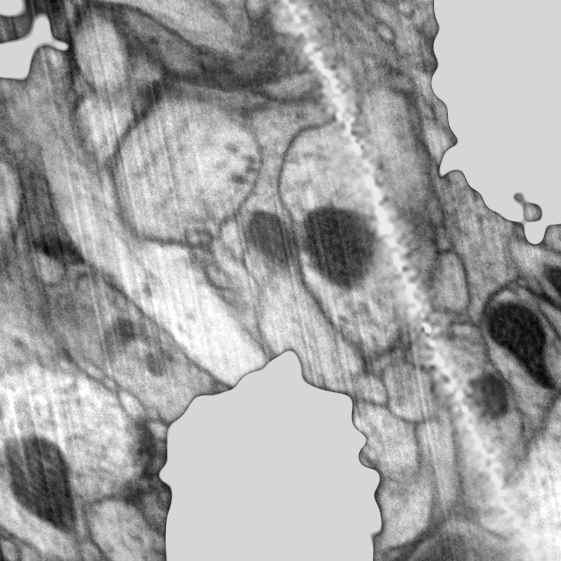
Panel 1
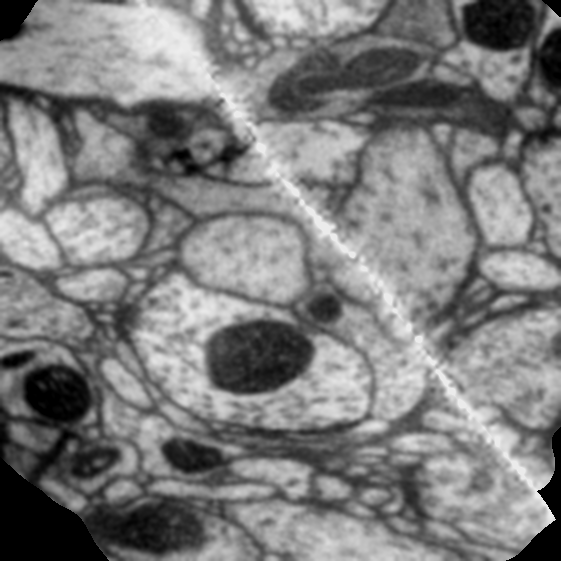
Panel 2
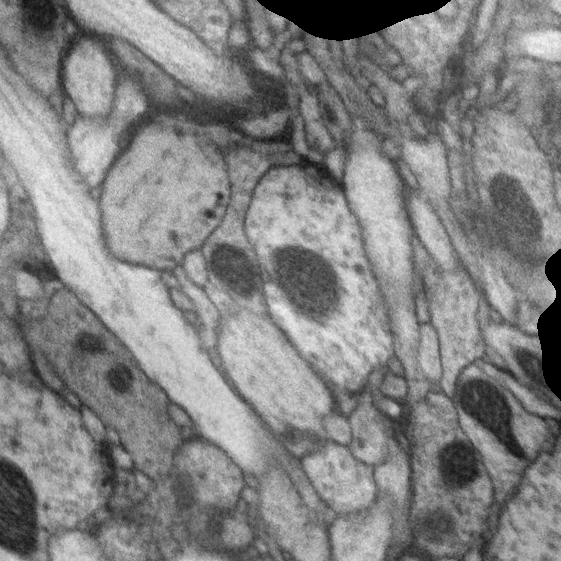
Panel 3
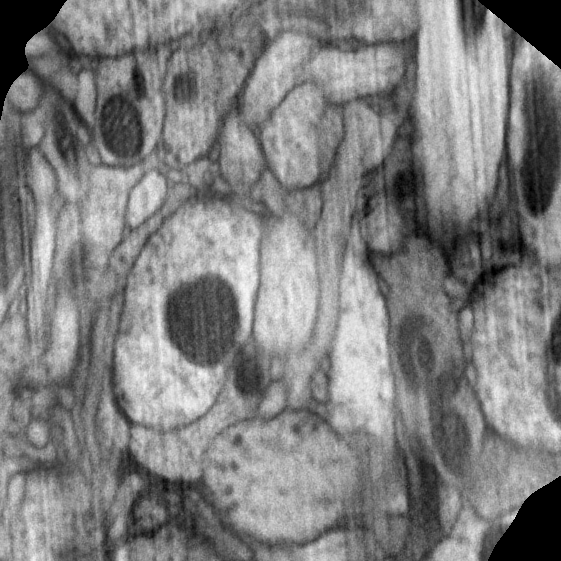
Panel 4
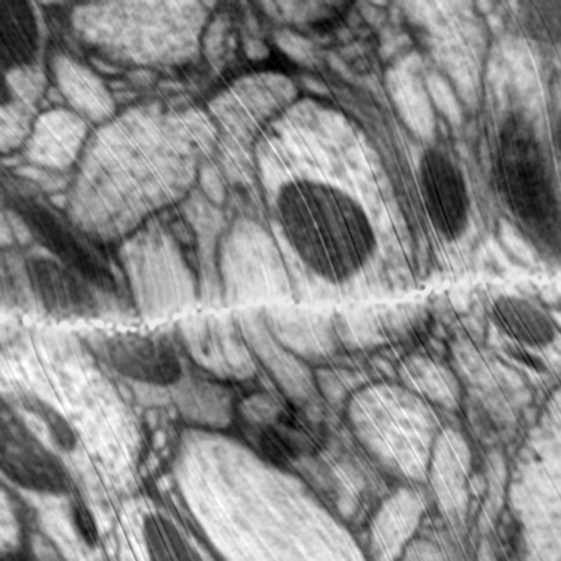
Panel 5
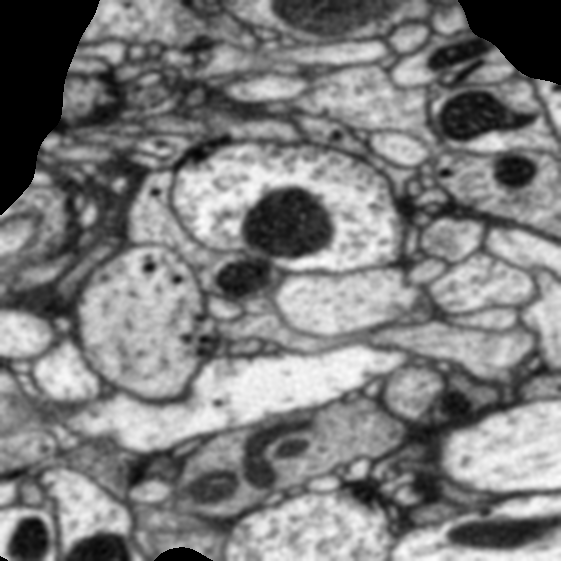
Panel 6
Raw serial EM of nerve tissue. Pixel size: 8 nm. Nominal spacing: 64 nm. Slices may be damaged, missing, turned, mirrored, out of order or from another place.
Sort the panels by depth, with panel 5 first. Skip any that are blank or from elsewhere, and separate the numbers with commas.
5, 2, 4, 6, 1, 3

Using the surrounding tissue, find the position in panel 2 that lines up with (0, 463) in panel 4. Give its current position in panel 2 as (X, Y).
(409, 538)

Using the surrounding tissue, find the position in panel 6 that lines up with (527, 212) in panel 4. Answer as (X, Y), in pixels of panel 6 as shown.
(446, 528)

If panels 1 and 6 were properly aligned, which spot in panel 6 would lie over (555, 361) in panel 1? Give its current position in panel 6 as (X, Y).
(518, 98)

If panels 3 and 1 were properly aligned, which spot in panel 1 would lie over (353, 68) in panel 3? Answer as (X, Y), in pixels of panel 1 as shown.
(358, 7)

